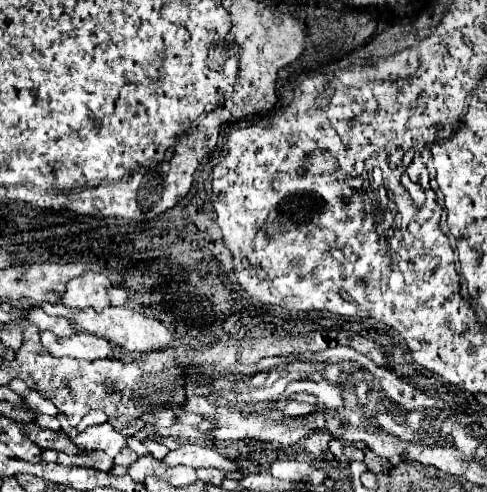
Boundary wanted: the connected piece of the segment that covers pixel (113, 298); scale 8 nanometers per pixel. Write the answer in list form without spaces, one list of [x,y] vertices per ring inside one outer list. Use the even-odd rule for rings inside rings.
[[[108,286],[108,296],[113,306],[120,306],[126,304],[128,300],[128,290],[120,288],[120,286]]]

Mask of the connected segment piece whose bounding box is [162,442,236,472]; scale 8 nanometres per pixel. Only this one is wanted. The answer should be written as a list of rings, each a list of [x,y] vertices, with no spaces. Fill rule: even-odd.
[[[186,442],[182,444],[178,450],[170,450],[168,456],[162,460],[166,466],[178,466],[178,464],[184,464],[184,466],[192,466],[192,468],[206,468],[206,466],[214,466],[214,468],[220,468],[224,472],[234,472],[236,470],[236,464],[230,462],[228,458],[224,458],[222,454],[210,450],[210,448],[204,448],[204,446],[198,446],[194,442]]]

